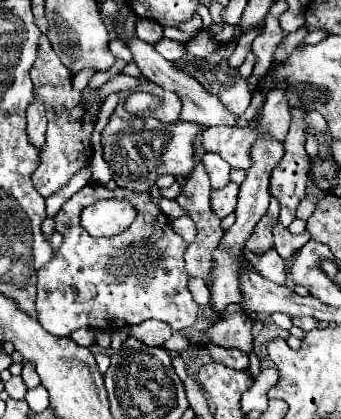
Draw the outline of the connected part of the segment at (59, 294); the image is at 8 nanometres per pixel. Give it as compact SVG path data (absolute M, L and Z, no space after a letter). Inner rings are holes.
M88 184L80 192L76 192L56 214L54 218L56 232L62 234L62 246L58 252L54 252L54 258L38 270L38 298L36 298L36 310L38 310L38 322L54 336L70 336L78 328L124 328L134 326L144 320L160 320L166 322L172 330L180 332L190 328L196 322L198 316L198 304L194 302L190 290L188 290L188 272L184 268L184 250L188 244L172 230L170 220L164 216L164 212L150 200L150 194L134 194L130 190L106 190L98 184ZM96 200L128 200L136 210L136 220L128 230L124 230L118 236L112 236L110 240L98 240L92 238L82 226L80 226L80 214L86 206L94 204Z

